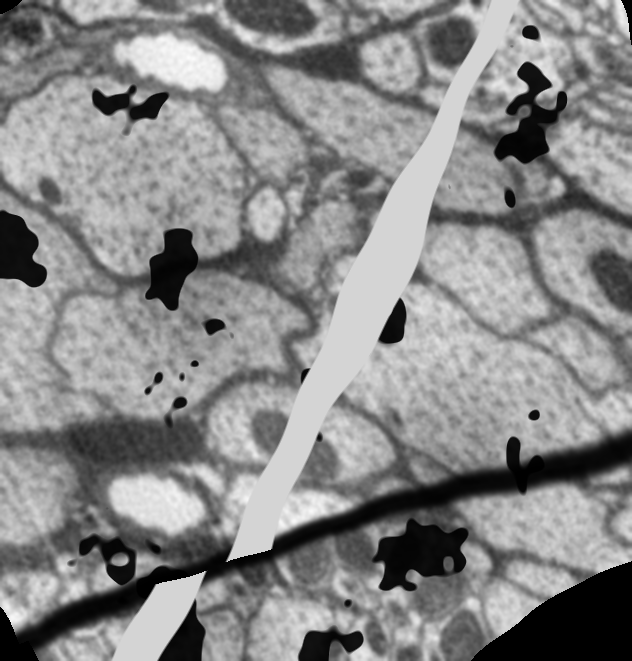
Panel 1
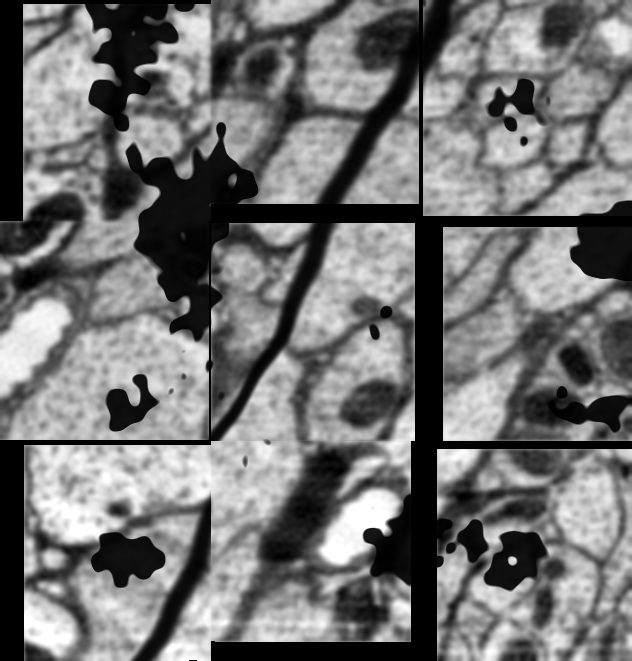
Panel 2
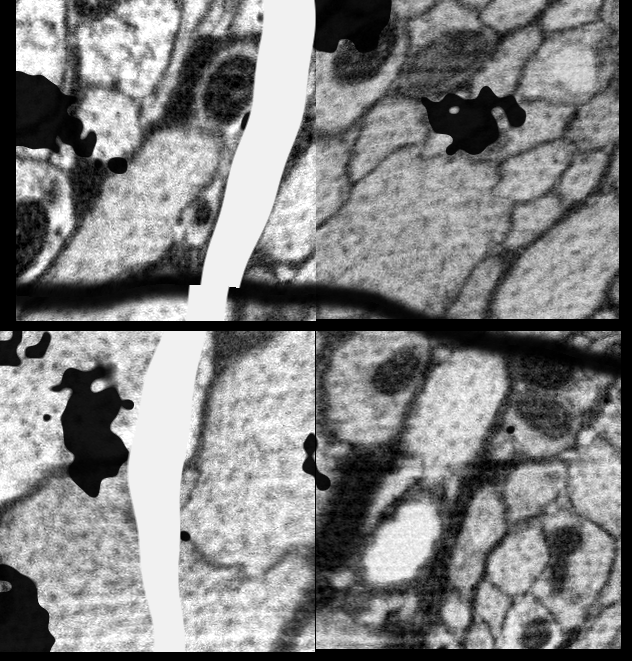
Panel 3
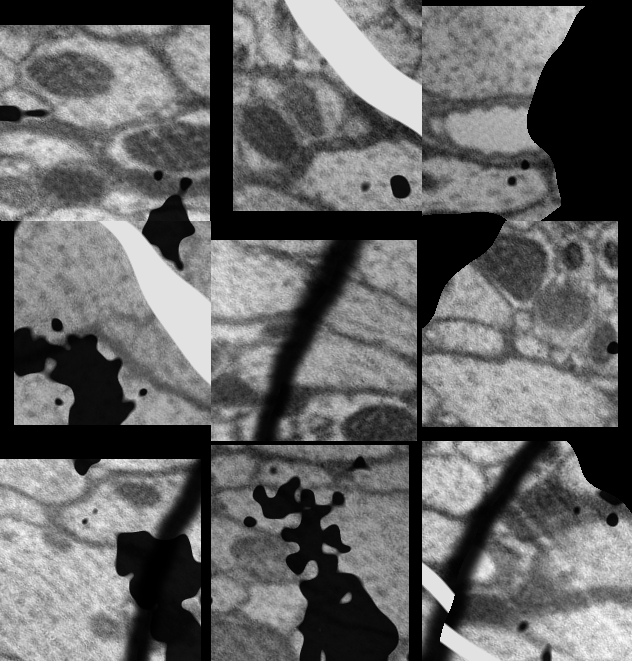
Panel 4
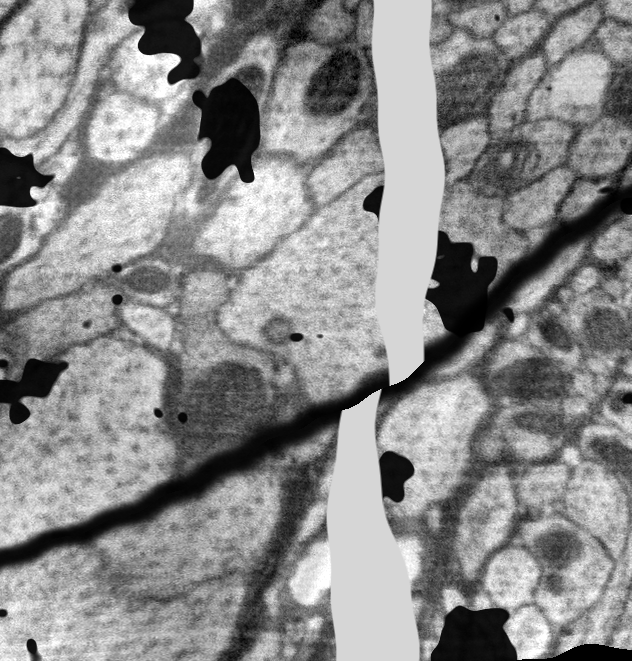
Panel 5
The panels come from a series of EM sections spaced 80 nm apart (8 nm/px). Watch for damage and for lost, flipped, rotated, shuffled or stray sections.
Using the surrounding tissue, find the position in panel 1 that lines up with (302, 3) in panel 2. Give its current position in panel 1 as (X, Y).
(602, 181)

